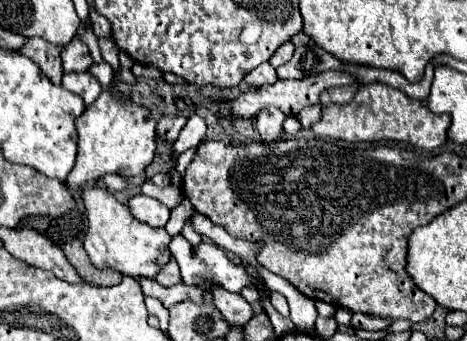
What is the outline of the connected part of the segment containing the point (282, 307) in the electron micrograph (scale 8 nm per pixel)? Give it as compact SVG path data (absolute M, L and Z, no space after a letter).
M271 292L271 306L281 314L281 316L289 316L289 306L287 306L287 298L279 292Z

